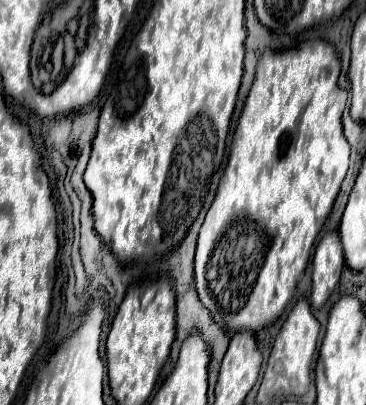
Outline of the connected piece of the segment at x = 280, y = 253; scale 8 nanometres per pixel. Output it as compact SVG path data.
M306 40L296 48L280 52L264 50L256 64L256 76L232 138L228 164L200 228L194 258L200 302L230 332L256 332L284 312L296 282L306 270L314 240L330 214L350 156L350 144L342 134L346 90L338 86L338 76L340 58L326 40Z

